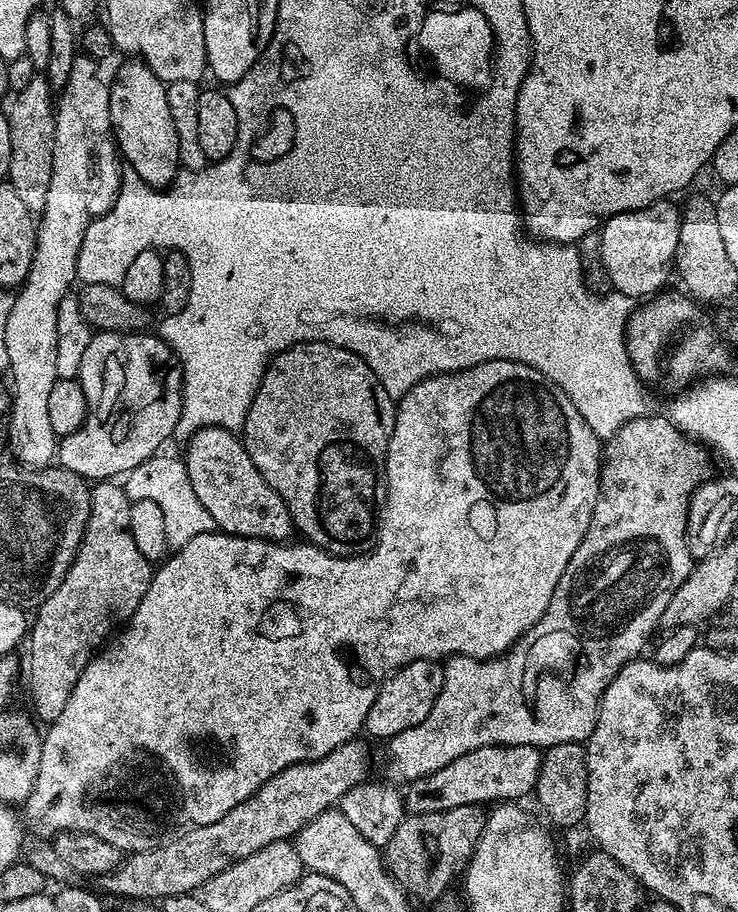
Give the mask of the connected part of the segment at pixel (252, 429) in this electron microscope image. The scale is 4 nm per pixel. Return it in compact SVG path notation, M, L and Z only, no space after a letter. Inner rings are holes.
M307 340L305 344L295 344L284 352L279 352L273 356L268 369L264 371L264 378L256 391L254 402L250 404L250 410L246 414L246 422L242 429L242 439L246 450L250 454L254 466L258 466L258 474L278 490L282 502L286 502L288 513L292 516L292 522L297 533L300 532L305 541L311 542L319 547L325 548L327 552L333 554L348 554L353 551L352 543L360 540L368 532L368 527L373 527L374 512L367 504L368 496L376 492L376 487L381 487L384 479L384 459L388 456L388 443L394 434L396 425L396 405L397 401L378 382L374 370L358 354L354 354L348 348L343 348L337 344L327 344L325 340Z

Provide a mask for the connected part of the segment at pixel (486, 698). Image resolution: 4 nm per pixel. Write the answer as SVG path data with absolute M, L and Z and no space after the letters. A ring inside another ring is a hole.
M649 414L639 416L630 422L626 422L608 439L602 448L602 463L600 466L600 489L598 490L598 502L594 502L594 514L590 518L590 526L578 542L578 550L574 550L574 558L570 558L570 566L566 566L566 574L558 578L558 586L554 590L554 598L550 598L550 606L546 606L546 614L538 618L538 622L525 636L520 637L507 652L493 656L490 660L475 660L469 656L450 656L443 661L444 681L442 690L430 706L430 714L418 726L410 726L410 730L402 730L397 736L391 737L388 744L388 761L384 764L385 781L396 786L407 786L414 780L426 778L434 774L434 770L442 770L442 766L450 766L454 758L462 758L462 754L470 754L470 750L478 750L482 746L534 746L538 749L546 749L559 744L578 744L587 741L588 736L596 725L596 716L600 712L600 699L602 694L610 686L610 682L621 672L630 661L637 659L644 647L649 647L653 639L652 631L660 628L662 610L666 610L666 602L686 582L686 578L692 573L694 559L688 549L688 540L684 535L690 532L688 526L688 501L693 492L709 479L707 447L701 446L695 439L689 438L681 432L667 415L655 416Z

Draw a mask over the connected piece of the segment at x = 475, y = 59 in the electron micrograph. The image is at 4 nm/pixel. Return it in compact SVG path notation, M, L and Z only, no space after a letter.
M467 6L438 8L429 11L420 21L418 44L420 40L421 50L432 59L437 68L435 71L443 79L465 89L487 89L494 75L494 37L490 22L486 22L486 14Z

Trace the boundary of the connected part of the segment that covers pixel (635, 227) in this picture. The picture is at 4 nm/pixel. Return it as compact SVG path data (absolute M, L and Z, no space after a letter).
M662 199L645 208L614 214L603 221L599 229L601 261L610 274L613 289L624 296L651 298L667 285L664 283L667 282L668 275L673 275L681 209L668 203L672 202Z

